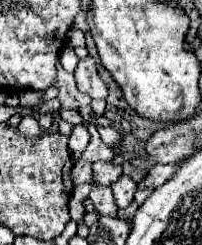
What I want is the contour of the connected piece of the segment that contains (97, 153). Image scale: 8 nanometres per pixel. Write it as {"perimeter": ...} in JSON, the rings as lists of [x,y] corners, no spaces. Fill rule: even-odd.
{"perimeter":[[[91,123],[89,125],[84,124],[84,126],[87,127],[91,135],[91,141],[89,141],[87,149],[83,151],[81,159],[87,159],[87,161],[91,161],[91,163],[95,163],[95,161],[109,161],[109,159],[113,159],[113,157],[115,157],[113,149],[111,149],[111,147],[107,147],[107,145],[101,141],[101,137],[99,137],[96,127]]]}

